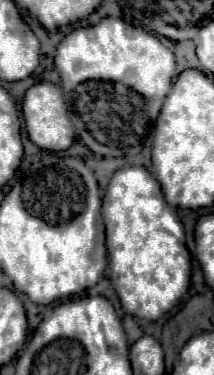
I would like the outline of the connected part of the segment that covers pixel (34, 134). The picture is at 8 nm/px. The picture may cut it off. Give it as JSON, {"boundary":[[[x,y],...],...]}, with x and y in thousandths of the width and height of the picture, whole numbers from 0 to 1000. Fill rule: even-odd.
{"boundary":[[[164,221],[145,237],[126,237],[107,259],[107,312],[117,312],[117,344],[136,355],[136,371],[220,403],[304,403],[341,387],[350,349],[313,312],[313,285],[294,264],[294,243],[276,227],[248,221]]]}

